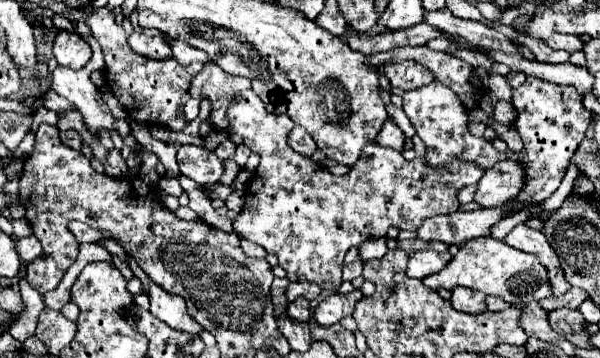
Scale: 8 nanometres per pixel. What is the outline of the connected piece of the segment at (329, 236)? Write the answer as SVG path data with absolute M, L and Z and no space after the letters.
M252 90L234 96L226 120L226 132L240 136L260 156L260 166L246 184L244 210L232 220L234 232L274 254L290 280L312 280L326 290L342 284L342 262L352 246L360 246L366 236L386 236L390 226L418 230L430 216L456 212L458 188L478 184L486 172L458 158L442 168L430 168L426 156L404 160L400 152L370 142L346 176L334 176L290 148L288 134L294 122L284 114L266 112Z

